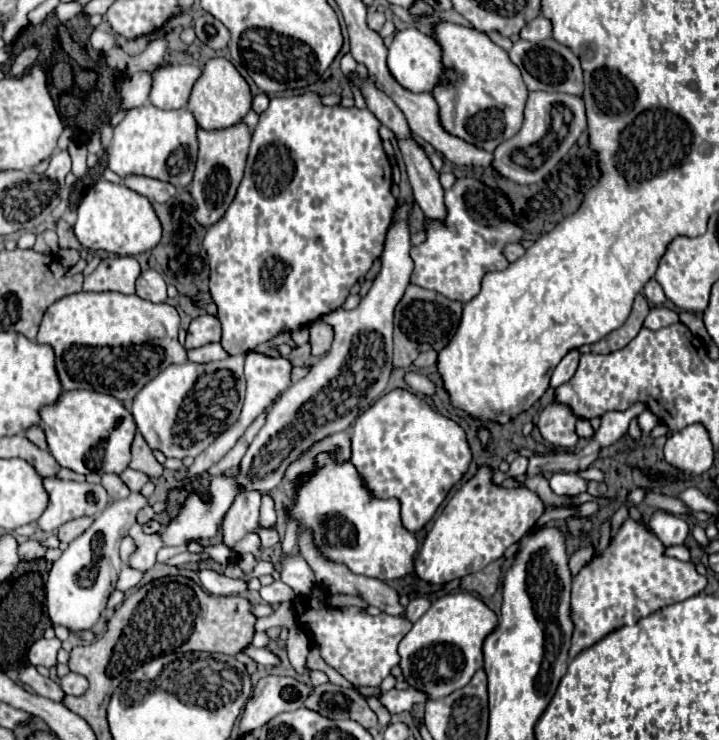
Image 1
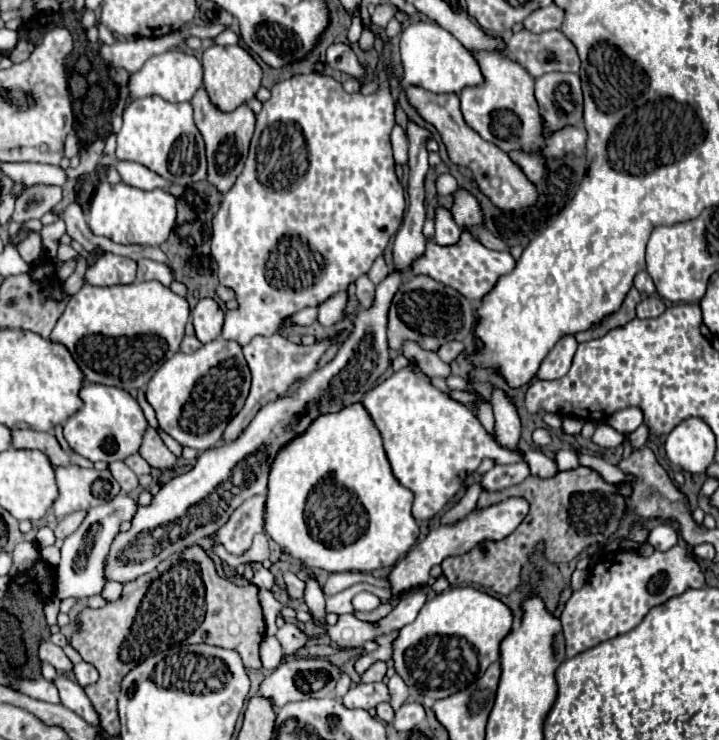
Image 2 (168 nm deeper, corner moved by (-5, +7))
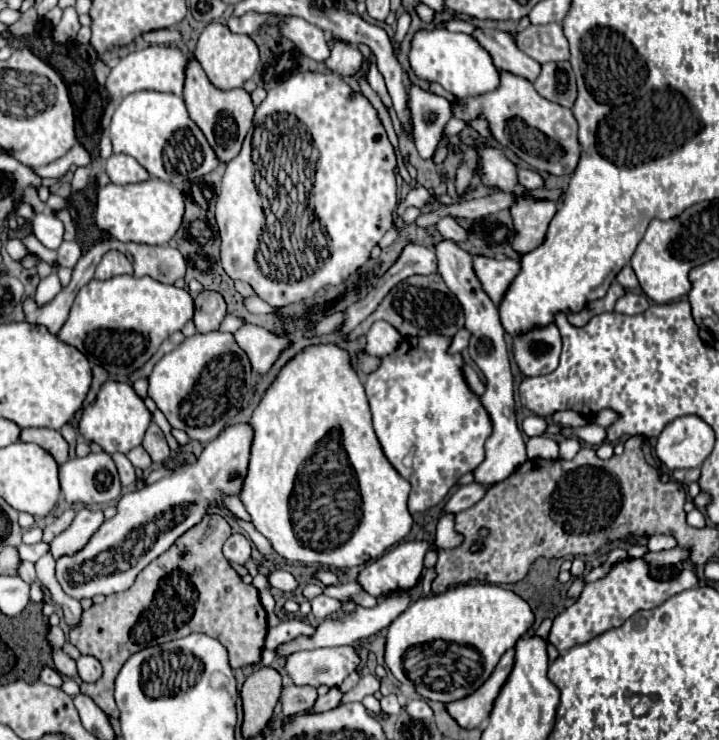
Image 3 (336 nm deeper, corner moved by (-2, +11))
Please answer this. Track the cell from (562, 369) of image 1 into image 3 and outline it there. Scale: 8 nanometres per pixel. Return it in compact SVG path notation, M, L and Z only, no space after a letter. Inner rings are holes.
M555 323L513 337L513 357L523 375L547 375L557 369L561 335Z

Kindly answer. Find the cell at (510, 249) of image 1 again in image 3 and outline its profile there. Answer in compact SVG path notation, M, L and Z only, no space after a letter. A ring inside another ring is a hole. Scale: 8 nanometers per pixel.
M451 217L441 219L435 227L445 239L451 239L451 241L465 241L467 239L467 231L463 227L459 227L459 223Z

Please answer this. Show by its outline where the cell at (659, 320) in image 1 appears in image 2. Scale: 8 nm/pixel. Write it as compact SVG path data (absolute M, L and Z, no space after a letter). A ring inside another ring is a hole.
M650 295L650 297L644 297L642 303L636 307L636 315L638 319L650 319L664 313L664 309L666 309L666 303L658 295Z

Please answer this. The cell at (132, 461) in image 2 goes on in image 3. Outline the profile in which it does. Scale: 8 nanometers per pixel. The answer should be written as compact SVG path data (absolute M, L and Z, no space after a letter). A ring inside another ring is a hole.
M135 447L135 449L131 449L131 451L127 453L127 457L129 457L129 461L131 461L135 467L139 467L139 469L149 469L149 467L153 465L149 453L147 453L143 447Z

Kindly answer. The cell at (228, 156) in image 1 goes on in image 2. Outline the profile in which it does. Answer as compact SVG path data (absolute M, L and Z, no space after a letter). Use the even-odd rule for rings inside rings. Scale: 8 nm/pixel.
M198 89L198 93L192 97L192 107L194 107L194 121L196 127L200 129L204 143L206 143L206 159L208 159L208 183L216 185L220 193L226 193L232 189L236 177L244 169L244 161L248 155L248 145L254 133L254 113L248 105L240 105L232 113L222 113L218 111L210 101L204 89Z

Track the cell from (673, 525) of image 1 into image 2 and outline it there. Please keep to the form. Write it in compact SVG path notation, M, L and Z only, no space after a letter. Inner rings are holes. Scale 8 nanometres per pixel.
M660 523L656 525L652 531L650 531L650 537L648 537L648 543L654 545L658 551L668 551L670 547L674 547L678 541L678 533L676 529L670 525L670 523Z

